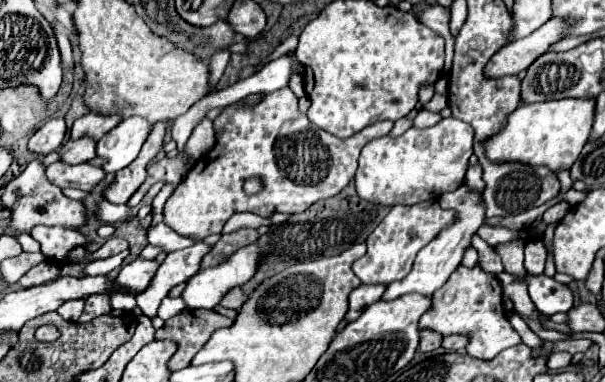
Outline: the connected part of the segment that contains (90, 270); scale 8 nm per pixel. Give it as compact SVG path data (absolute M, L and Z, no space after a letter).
M126 249L125 251L107 259L91 262L85 267L84 273L85 275L91 276L108 274L112 270L120 267L129 253L130 250Z

